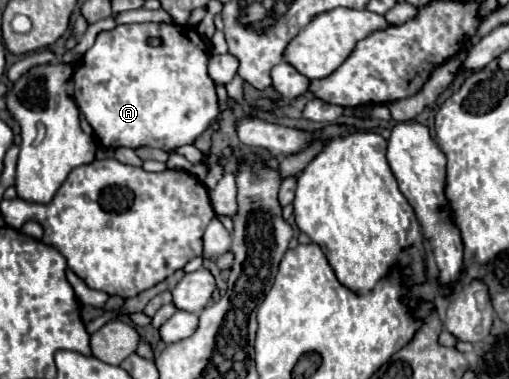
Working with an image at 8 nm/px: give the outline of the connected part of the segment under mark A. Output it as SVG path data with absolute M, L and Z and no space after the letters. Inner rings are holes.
M131 23L117 25L111 31L101 31L95 45L81 57L79 67L75 69L75 101L85 115L87 123L93 127L95 137L107 149L117 147L157 147L167 153L173 153L181 145L195 143L195 139L217 119L217 95L215 83L207 79L207 61L209 47L205 39L191 25L167 25L167 41L161 45L149 45L147 39L161 37L161 23Z

